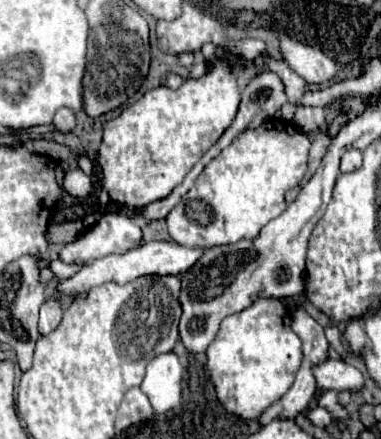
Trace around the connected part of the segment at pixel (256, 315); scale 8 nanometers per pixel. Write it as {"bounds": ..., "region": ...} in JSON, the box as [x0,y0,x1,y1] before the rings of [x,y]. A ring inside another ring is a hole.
{"bounds":[207,297,303,419],"region":[[[263,297],[223,319],[219,333],[207,347],[207,369],[215,383],[217,399],[227,411],[235,411],[243,419],[259,419],[293,385],[303,351],[291,323],[292,317],[281,301]]]}

